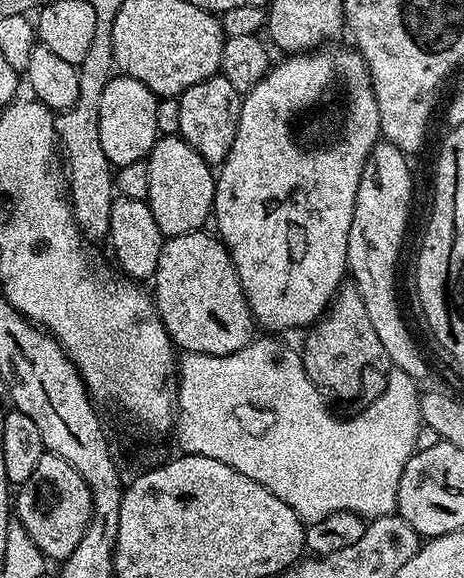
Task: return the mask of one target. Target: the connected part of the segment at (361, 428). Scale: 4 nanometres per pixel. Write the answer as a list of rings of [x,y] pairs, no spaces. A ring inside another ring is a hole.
[[[263,337],[267,338],[261,339],[260,342],[258,340],[252,341],[245,348],[241,348],[229,356],[184,353],[178,359],[179,400],[177,403],[177,417],[173,422],[173,435],[175,434],[180,446],[178,449],[185,454],[209,456],[213,460],[221,460],[221,464],[229,464],[229,468],[237,468],[237,472],[249,476],[249,480],[257,480],[257,484],[269,488],[269,492],[273,492],[273,496],[277,496],[277,500],[285,500],[285,504],[289,504],[289,508],[293,508],[293,512],[297,512],[297,516],[307,524],[321,520],[338,510],[347,510],[351,514],[360,514],[364,520],[396,513],[397,488],[401,484],[401,472],[405,472],[405,464],[416,451],[415,441],[421,425],[419,416],[419,395],[421,390],[420,387],[415,387],[418,386],[416,379],[410,378],[405,372],[392,369],[386,375],[386,377],[388,376],[387,387],[360,414],[355,414],[352,418],[334,418],[331,415],[330,408],[327,407],[326,400],[328,401],[328,399],[325,397],[324,391],[315,386],[313,380],[309,380],[309,376],[305,372],[302,353],[296,347],[294,350],[293,347],[286,346],[283,342],[278,342],[275,339],[278,337]]]

